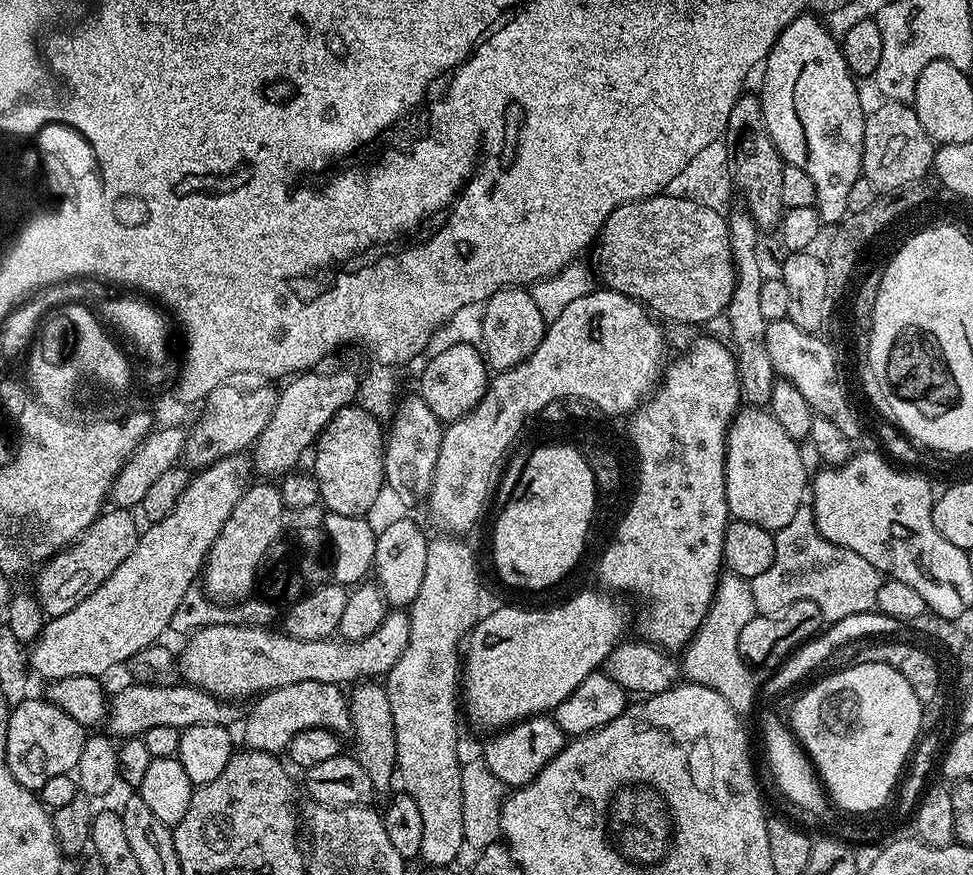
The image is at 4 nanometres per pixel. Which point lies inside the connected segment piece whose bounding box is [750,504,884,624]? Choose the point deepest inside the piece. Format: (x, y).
(807, 566)

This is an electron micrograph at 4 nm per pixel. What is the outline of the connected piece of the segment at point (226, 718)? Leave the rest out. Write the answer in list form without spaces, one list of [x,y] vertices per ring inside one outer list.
[[[129,682],[117,696],[111,697],[106,717],[106,728],[113,737],[143,737],[146,730],[154,726],[174,726],[181,730],[197,724],[214,726],[215,724],[231,725],[236,712],[231,703],[211,696],[205,688],[193,688],[187,682],[174,685],[142,684]]]

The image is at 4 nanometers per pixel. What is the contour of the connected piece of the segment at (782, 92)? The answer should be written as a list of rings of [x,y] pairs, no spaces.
[[[805,14],[794,18],[794,22],[790,22],[790,26],[786,26],[786,30],[782,30],[782,34],[774,42],[774,46],[770,50],[766,61],[765,82],[758,93],[762,102],[762,114],[766,118],[766,130],[774,142],[774,146],[780,152],[780,157],[784,160],[785,164],[793,164],[802,170],[806,170],[806,174],[810,174],[810,179],[814,181],[814,188],[816,190],[816,208],[821,213],[826,214],[827,223],[829,220],[832,226],[839,225],[840,221],[849,215],[848,199],[850,198],[850,189],[854,187],[854,182],[861,179],[862,176],[863,128],[866,108],[860,105],[860,92],[856,89],[856,84],[858,84],[857,77],[853,76],[846,66],[846,58],[840,49],[840,40],[829,31],[827,23],[819,15]]]

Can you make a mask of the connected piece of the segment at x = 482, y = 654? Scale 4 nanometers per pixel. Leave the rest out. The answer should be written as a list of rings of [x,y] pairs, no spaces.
[[[580,592],[557,608],[496,608],[489,616],[484,614],[477,619],[476,627],[472,629],[466,640],[466,657],[462,666],[462,696],[463,699],[464,696],[466,698],[466,708],[464,710],[463,707],[462,712],[463,715],[464,712],[468,715],[468,720],[474,727],[481,728],[484,734],[492,734],[497,730],[510,728],[513,724],[519,724],[522,720],[529,720],[531,716],[551,713],[571,692],[578,690],[578,686],[590,673],[597,671],[603,665],[612,649],[621,643],[623,636],[620,635],[624,632],[624,612],[611,600],[613,599],[611,595],[600,592]]]

